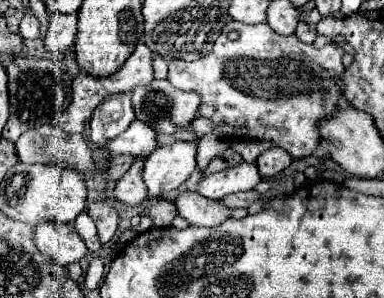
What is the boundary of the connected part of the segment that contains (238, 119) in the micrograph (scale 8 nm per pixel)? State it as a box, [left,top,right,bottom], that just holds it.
[168,22,346,158]

